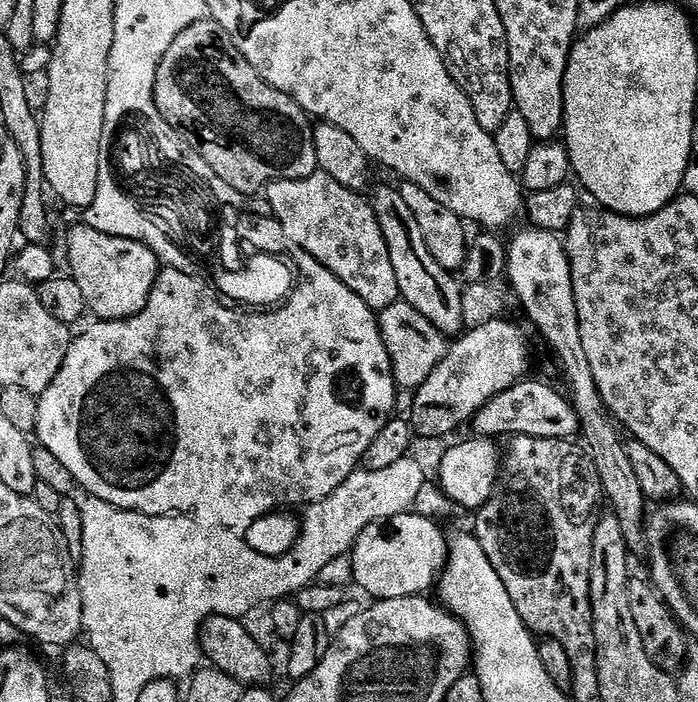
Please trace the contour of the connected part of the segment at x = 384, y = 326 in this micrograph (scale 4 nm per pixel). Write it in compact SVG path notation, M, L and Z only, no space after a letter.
M403 302L379 309L378 319L380 337L388 351L397 385L401 389L409 388L409 390L422 387L448 353L450 344L444 333L436 329L434 322L430 322L430 318L418 314L418 310L414 310L414 306Z

